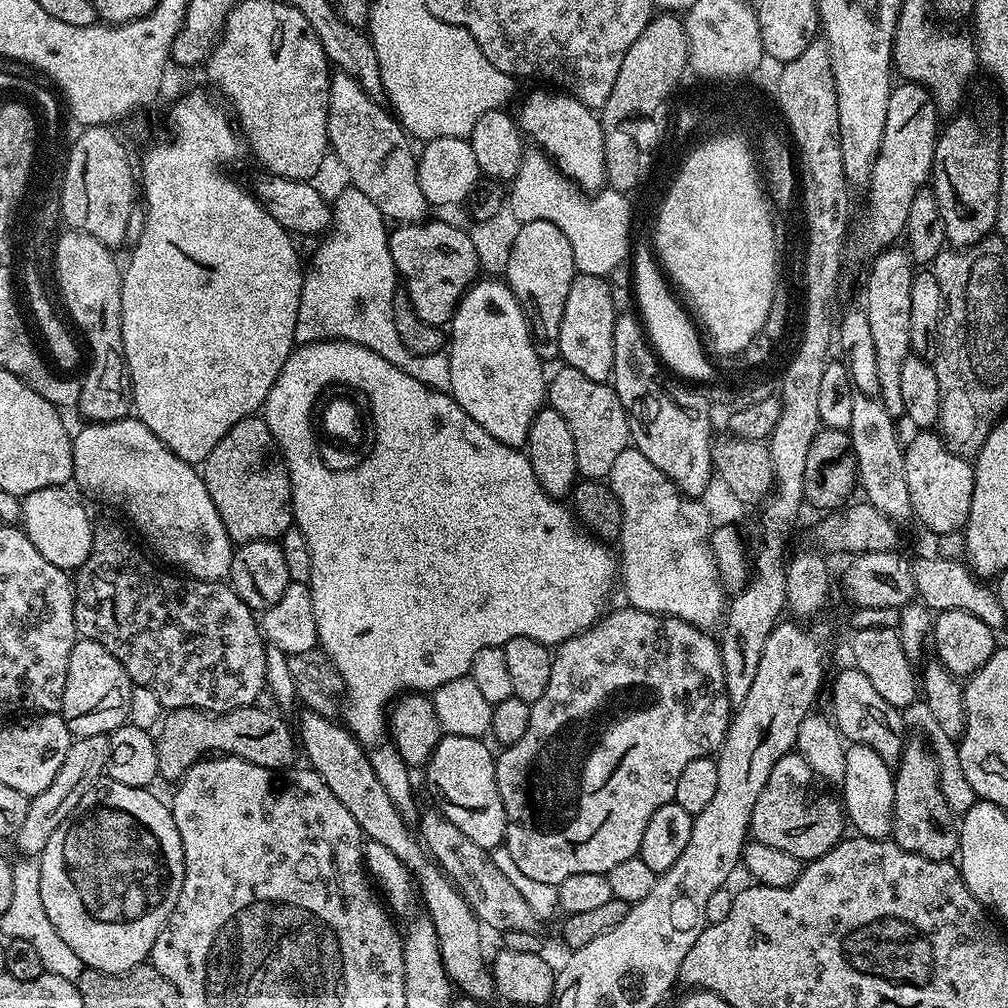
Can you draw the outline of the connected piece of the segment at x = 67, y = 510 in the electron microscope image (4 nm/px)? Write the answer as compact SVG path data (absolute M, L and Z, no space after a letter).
M61 486L27 492L20 501L20 524L46 562L54 562L54 566L65 570L79 570L92 549L94 523L84 509L85 501L68 490Z

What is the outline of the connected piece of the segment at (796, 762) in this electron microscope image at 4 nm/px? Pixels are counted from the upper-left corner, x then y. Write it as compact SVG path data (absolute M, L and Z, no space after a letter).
M787 752L770 770L770 778L754 802L751 835L774 850L786 850L802 862L824 856L835 844L845 839L846 817L844 806L839 799L832 800L828 792L816 789L818 777L800 753Z

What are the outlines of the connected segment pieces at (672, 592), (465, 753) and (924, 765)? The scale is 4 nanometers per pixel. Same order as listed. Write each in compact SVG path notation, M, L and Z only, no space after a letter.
M634 446L618 454L606 480L622 510L618 537L618 576L622 584L624 580L627 603L638 610L646 610L659 616L676 616L690 622L695 628L712 630L716 619L718 624L725 611L726 588L716 569L716 559L712 557L710 547L710 533L714 524L713 521L708 521L708 512L700 505L701 501L683 495L676 483L666 474L662 474L662 470L658 470L658 466L654 466L654 462L650 462L650 458L646 458L646 454L642 454Z
M441 735L434 754L428 759L428 788L437 800L439 811L445 820L454 822L470 842L495 850L504 844L508 819L498 794L496 781L496 756L484 745L481 737Z
M905 739L900 763L894 768L894 814L890 839L902 850L910 850L910 854L931 860L951 861L960 851L958 820L957 817L952 817L952 808L940 789L940 764L936 761L935 754L920 740Z

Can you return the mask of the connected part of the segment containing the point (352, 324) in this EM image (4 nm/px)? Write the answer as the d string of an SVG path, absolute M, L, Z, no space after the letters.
M353 186L346 188L333 199L332 227L305 269L295 319L296 344L315 344L326 339L352 341L381 355L424 385L449 391L447 353L411 354L395 329L393 300L398 291L398 273L389 250L389 229L384 215L360 190Z

